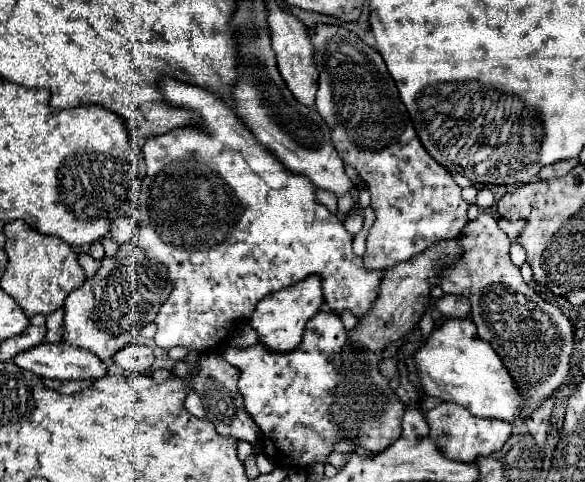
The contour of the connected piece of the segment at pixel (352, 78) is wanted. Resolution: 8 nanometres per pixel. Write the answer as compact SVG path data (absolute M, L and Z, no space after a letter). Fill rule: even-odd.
M317 26L309 30L309 36L313 40L313 46L317 48L315 62L321 72L315 110L331 128L335 150L339 152L343 162L351 164L359 172L371 194L371 208L375 210L375 224L369 230L367 252L363 256L365 266L371 270L385 270L393 264L411 260L413 256L421 254L441 240L461 236L461 230L467 222L469 204L461 198L461 188L453 182L451 174L441 168L441 164L437 164L419 142L405 104L399 100L397 86L389 76L381 54L345 28Z

